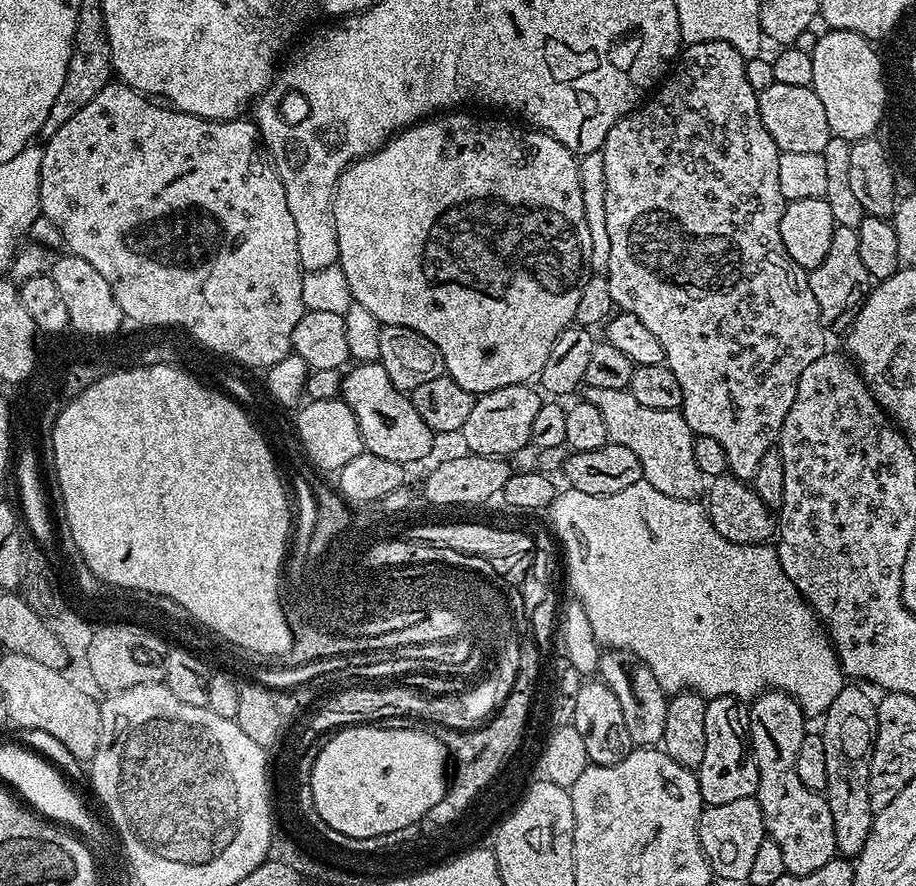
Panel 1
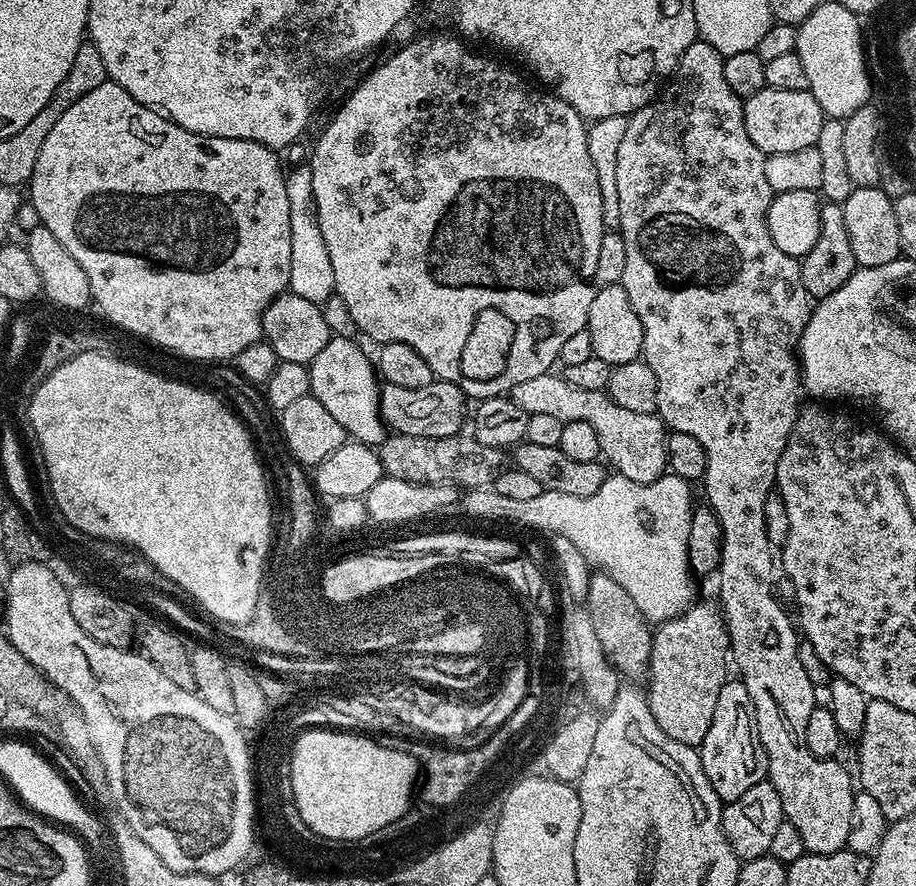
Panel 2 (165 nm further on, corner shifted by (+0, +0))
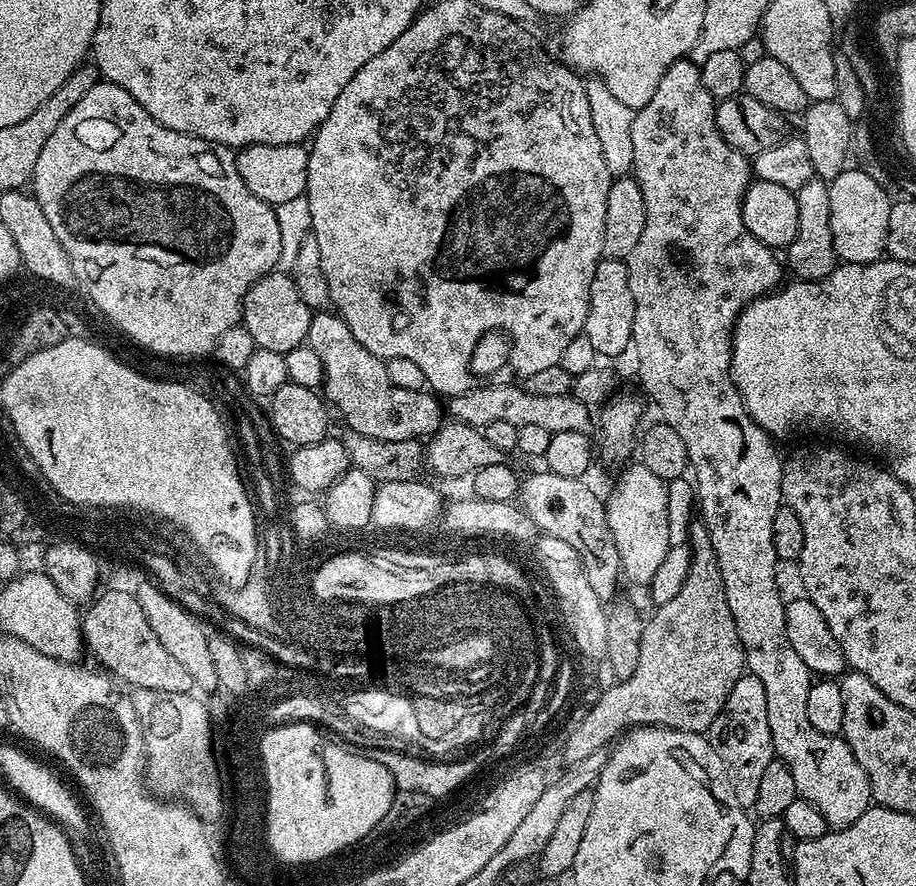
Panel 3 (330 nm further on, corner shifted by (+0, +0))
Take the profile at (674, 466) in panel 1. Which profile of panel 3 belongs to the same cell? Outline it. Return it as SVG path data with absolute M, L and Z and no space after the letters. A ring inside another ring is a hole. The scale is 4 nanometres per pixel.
M519 383L484 384L480 388L471 388L462 394L451 397L446 404L446 412L453 421L469 424L478 429L490 426L490 422L514 422L516 428L522 426L542 426L552 433L562 430L588 432L593 427L594 416L589 405L583 404L571 394L530 394Z

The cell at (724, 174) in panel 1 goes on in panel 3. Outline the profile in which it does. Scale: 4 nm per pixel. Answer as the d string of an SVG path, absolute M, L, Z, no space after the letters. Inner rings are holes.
M685 58L683 60L676 60L670 66L670 70L666 70L666 74L662 74L662 82L658 82L658 90L654 90L654 98L650 98L650 102L646 102L646 106L642 106L633 115L632 129L630 130L630 142L634 142L634 162L632 163L631 175L640 184L640 189L644 195L644 201L646 202L646 226L642 230L642 238L638 238L638 246L634 246L634 250L626 258L628 266L628 281L630 282L630 290L634 294L634 330L632 331L632 343L630 345L631 351L636 351L636 368L640 371L640 380L644 383L644 392L650 399L656 403L656 408L660 411L659 419L663 423L668 424L676 431L678 435L682 437L682 442L686 442L686 450L688 451L688 466L691 475L694 477L694 500L698 505L698 512L700 508L699 519L706 526L706 530L710 534L710 542L714 546L714 554L718 558L718 570L722 570L722 586L726 590L726 602L730 602L730 614L734 614L734 626L738 626L738 638L742 642L744 647L744 662L747 671L751 675L758 678L758 682L762 682L762 686L766 689L766 714L768 715L768 725L770 726L770 738L772 739L773 753L779 759L783 760L784 764L790 770L790 774L794 774L794 786L796 787L796 795L801 800L810 802L816 809L822 814L822 818L826 818L829 829L839 830L850 826L850 822L854 822L858 818L862 818L862 814L867 808L873 807L874 801L872 799L872 791L870 790L870 778L866 778L866 770L862 770L862 765L859 764L858 758L854 758L854 750L850 750L850 746L844 741L843 735L831 736L830 734L822 734L822 730L814 730L813 724L810 722L810 717L806 714L806 697L810 695L810 686L814 683L814 674L806 666L806 662L802 662L802 658L798 658L798 653L794 650L794 646L790 646L790 638L786 638L786 614L784 609L786 607L785 597L780 597L780 588L776 585L776 567L778 567L778 561L776 559L776 551L774 550L774 514L778 514L778 510L782 507L782 497L780 494L780 479L782 478L782 470L784 469L782 463L782 456L776 453L773 437L769 436L766 430L762 430L762 426L758 426L758 422L754 422L752 415L744 409L744 400L741 398L739 392L736 390L736 384L732 380L732 330L736 326L736 319L740 316L740 311L743 308L751 304L757 296L767 296L768 293L776 291L781 287L782 279L780 280L780 268L782 272L782 260L780 260L773 249L767 248L762 242L758 242L758 238L754 238L754 234L750 234L750 230L746 230L746 222L742 218L742 206L744 202L744 195L748 189L748 185L752 183L754 179L754 173L749 157L743 156L738 150L734 150L734 146L730 146L730 142L726 142L724 135L718 130L716 125L716 105L717 101L712 99L712 95L706 90L706 86L702 86L702 78L700 77L699 63L693 62L691 59Z

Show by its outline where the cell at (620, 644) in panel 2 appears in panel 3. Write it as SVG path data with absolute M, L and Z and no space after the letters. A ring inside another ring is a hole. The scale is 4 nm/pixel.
M547 470L536 472L533 476L525 475L520 482L518 504L534 520L540 531L564 539L578 552L585 566L590 590L594 590L600 600L608 602L617 595L616 587L622 581L620 555L608 525L605 501L588 482L584 478L562 478L562 474Z

